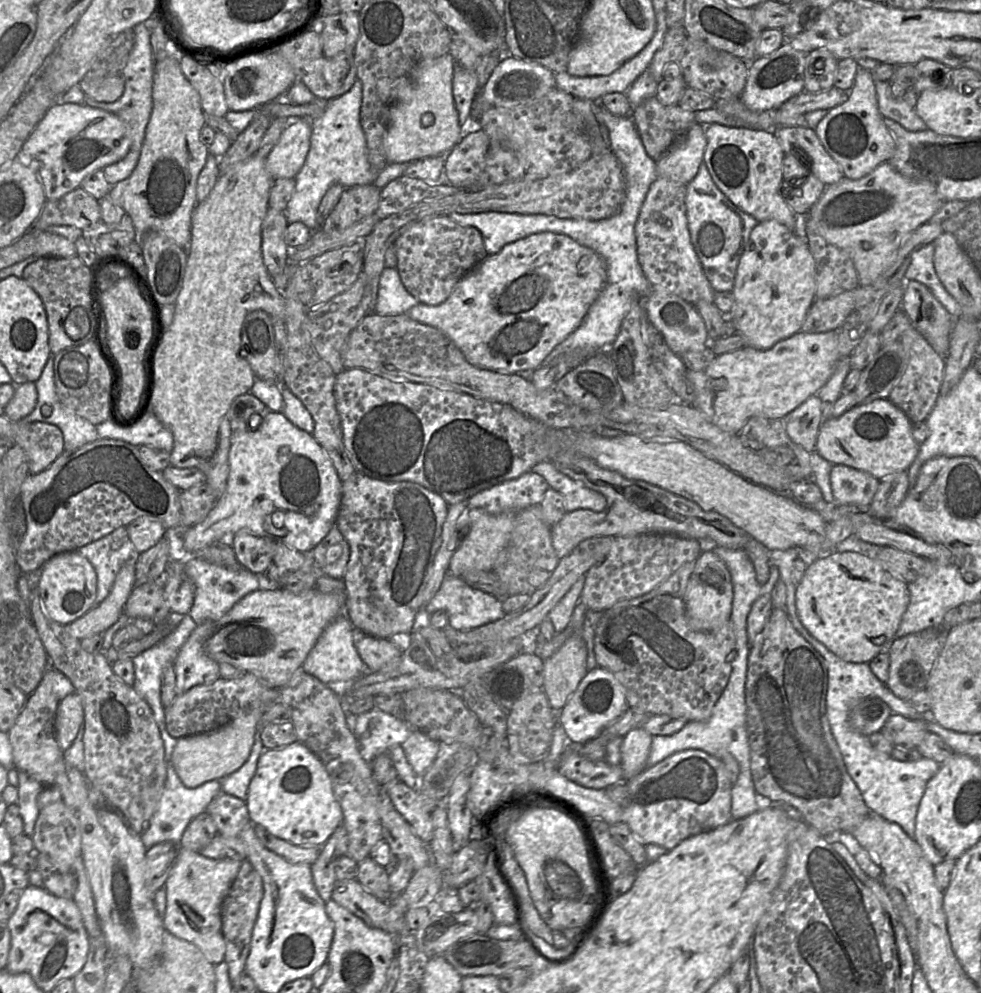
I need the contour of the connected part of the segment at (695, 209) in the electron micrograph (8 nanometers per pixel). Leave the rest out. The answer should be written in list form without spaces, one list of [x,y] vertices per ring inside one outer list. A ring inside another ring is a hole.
[[[702,161],[695,178],[686,186],[686,215],[691,242],[714,292],[731,292],[740,257],[751,231],[759,223],[738,208],[714,183]]]

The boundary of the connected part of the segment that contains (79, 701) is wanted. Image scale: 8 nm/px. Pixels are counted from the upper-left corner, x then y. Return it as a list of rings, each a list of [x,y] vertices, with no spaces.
[[[75,691],[59,701],[55,715],[55,735],[62,751],[71,746],[83,723],[83,699]]]

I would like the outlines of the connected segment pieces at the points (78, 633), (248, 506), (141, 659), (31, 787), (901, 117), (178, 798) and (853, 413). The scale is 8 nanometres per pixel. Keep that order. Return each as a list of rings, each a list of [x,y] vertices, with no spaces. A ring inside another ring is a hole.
[[[140,553],[123,564],[109,596],[101,604],[94,606],[74,622],[65,625],[70,636],[82,640],[103,633],[117,622],[125,612],[125,605],[135,588],[135,566],[138,554]]]
[[[270,411],[258,429],[232,433],[226,491],[203,521],[184,530],[184,549],[192,555],[213,543],[233,546],[235,534],[247,532],[310,553],[334,526],[341,495],[342,480],[313,435],[296,427],[283,413]]]
[[[185,616],[183,620],[177,625],[177,627],[172,632],[170,632],[161,642],[152,648],[141,652],[136,657],[134,657],[134,660],[132,660],[135,674],[132,687],[148,703],[152,710],[154,719],[158,725],[160,735],[163,740],[165,759],[168,763],[170,763],[171,755],[178,739],[173,738],[166,729],[165,709],[161,703],[162,678],[167,666],[174,664],[178,653],[187,642],[190,634],[196,628],[196,626],[197,624],[189,616]]]
[[[19,771],[18,801],[17,806],[23,820],[23,834],[32,836],[40,809],[37,797],[43,791],[41,783],[31,778],[27,773]]]
[[[875,81],[878,107],[883,117],[888,117],[909,131],[928,129],[925,122],[918,116],[915,108],[909,106],[902,98],[892,95],[891,82]]]
[[[168,765],[158,807],[150,819],[148,828],[140,835],[145,847],[148,849],[164,841],[180,846],[182,835],[189,823],[200,813],[205,812],[210,803],[221,793],[221,781],[219,780],[206,782],[196,788],[186,787],[177,776],[172,765]]]
[[[888,399],[856,405],[838,418],[821,424],[815,451],[832,465],[845,465],[875,478],[906,471],[915,461],[920,445],[912,435],[912,422]]]

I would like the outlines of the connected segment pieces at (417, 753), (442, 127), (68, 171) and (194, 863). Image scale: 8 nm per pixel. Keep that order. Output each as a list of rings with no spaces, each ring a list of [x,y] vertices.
[[[412,731],[403,744],[406,758],[418,777],[434,762],[440,742],[421,731]]]
[[[449,52],[439,58],[423,60],[393,89],[383,139],[389,163],[413,163],[428,157],[446,156],[461,140],[466,130],[459,122],[453,98],[455,65]]]
[[[54,104],[24,142],[17,158],[35,171],[47,201],[54,201],[80,187],[92,172],[125,158],[130,147],[130,129],[115,114],[85,104]]]
[[[183,850],[165,884],[164,927],[172,935],[196,945],[206,959],[216,965],[225,957],[221,930],[221,905],[242,862],[231,858],[211,859],[201,853]]]

